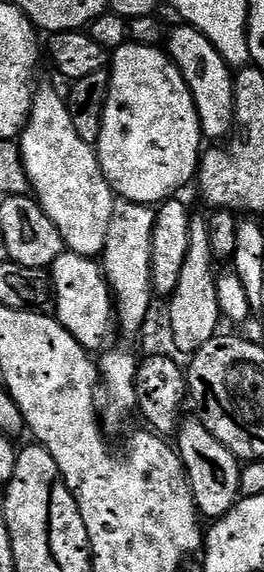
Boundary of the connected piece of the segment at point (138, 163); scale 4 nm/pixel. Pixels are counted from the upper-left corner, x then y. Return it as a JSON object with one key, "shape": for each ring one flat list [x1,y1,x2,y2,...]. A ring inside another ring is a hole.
{"shape":[[125,43,112,53,108,70,108,101,96,144,100,169,118,199,165,203,198,174,204,136,192,93,178,66,158,47]]}

